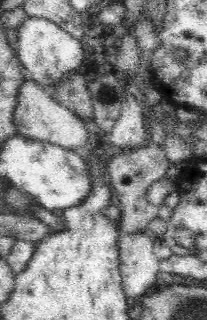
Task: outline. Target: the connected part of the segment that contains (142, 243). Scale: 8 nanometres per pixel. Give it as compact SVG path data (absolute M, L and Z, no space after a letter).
M148 232L120 236L120 270L126 296L142 300L156 286L160 260L154 254L156 238Z

